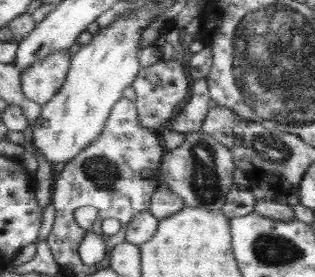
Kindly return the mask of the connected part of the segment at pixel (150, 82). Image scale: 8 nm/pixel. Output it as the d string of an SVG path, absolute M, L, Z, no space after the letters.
M161 59L156 65L144 68L134 82L138 93L136 104L139 107L141 120L152 129L161 129L168 120L175 116L175 108L189 94L189 76L185 72L184 61Z

